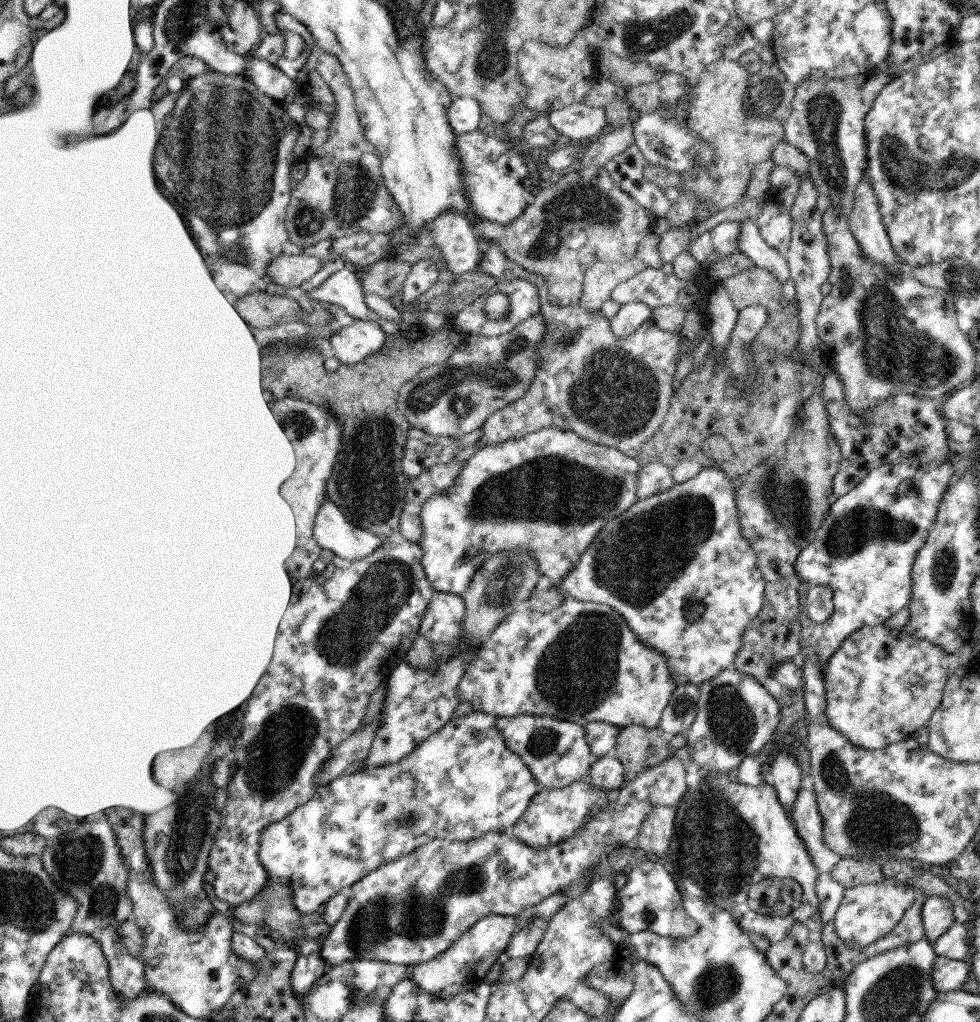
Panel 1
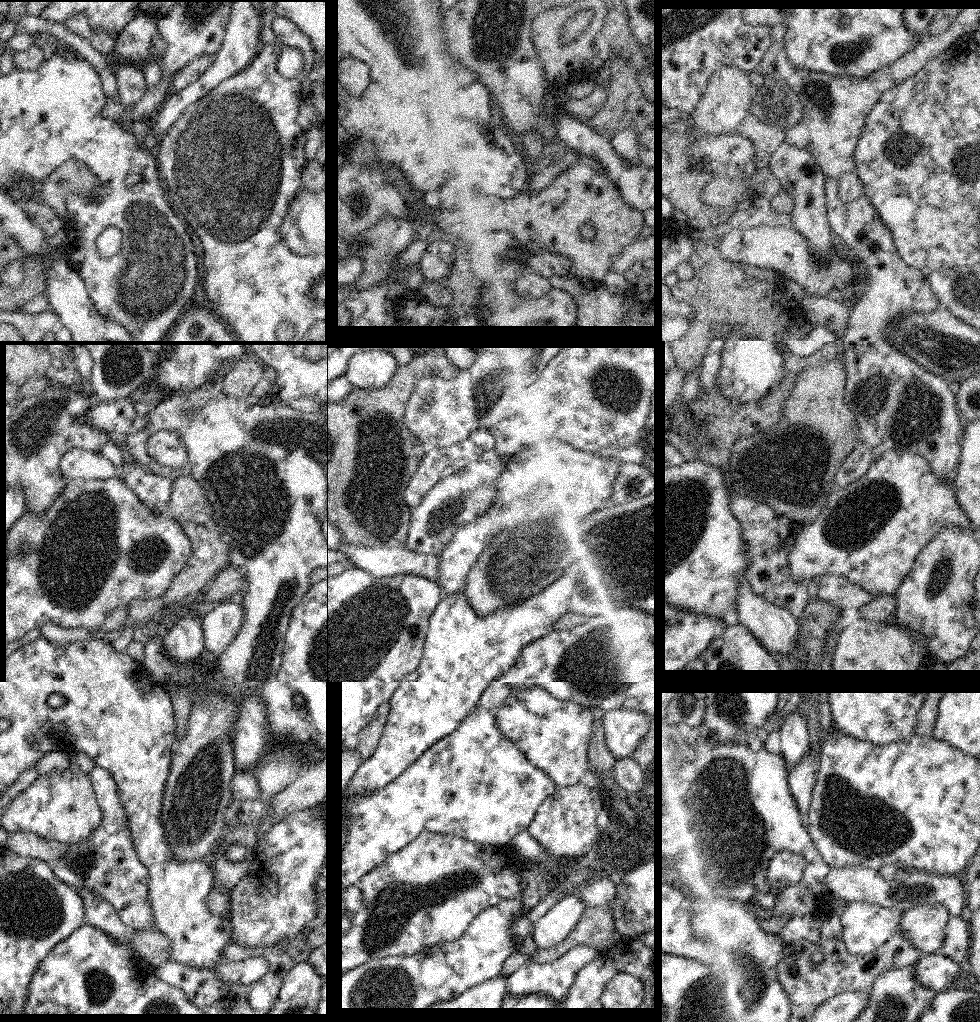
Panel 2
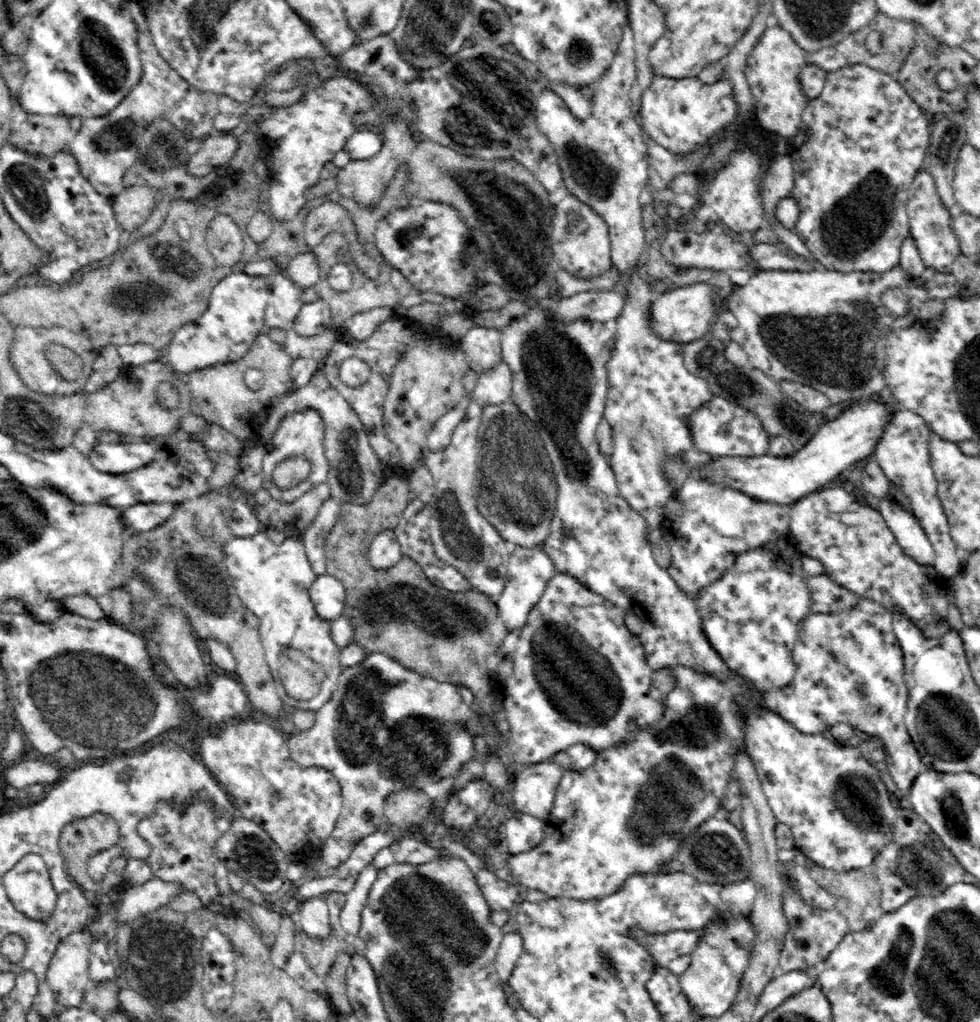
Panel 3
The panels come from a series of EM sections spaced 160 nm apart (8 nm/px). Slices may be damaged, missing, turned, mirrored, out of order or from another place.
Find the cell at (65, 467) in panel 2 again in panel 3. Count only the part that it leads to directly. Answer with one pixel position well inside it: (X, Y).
(351, 915)

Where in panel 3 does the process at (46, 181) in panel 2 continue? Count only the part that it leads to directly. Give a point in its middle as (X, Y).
(81, 838)

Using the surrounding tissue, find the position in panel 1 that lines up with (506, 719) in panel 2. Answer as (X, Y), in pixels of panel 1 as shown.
(488, 725)

